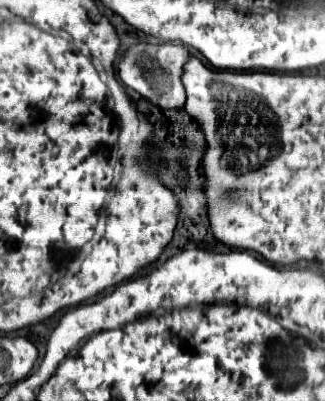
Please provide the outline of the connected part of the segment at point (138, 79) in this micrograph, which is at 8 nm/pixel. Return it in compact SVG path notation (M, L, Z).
M137 42L121 52L117 60L117 72L125 86L133 88L149 102L161 108L183 108L185 106L185 90L181 84L181 64L189 58L189 50L177 42Z

